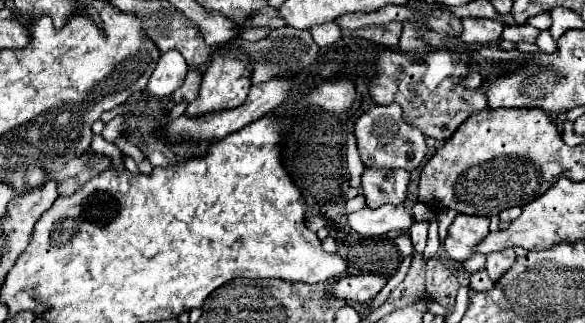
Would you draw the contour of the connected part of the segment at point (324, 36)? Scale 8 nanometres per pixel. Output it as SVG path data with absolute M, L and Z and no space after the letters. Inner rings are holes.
M333 21L331 23L325 23L325 25L319 25L319 27L313 27L309 33L313 35L313 41L319 47L329 47L329 45L333 45L341 37L339 27L335 27Z

